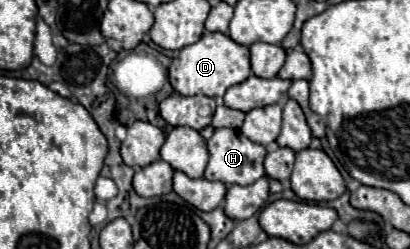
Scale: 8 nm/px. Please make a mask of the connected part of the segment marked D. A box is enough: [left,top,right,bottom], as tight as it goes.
[169,31,251,99]

